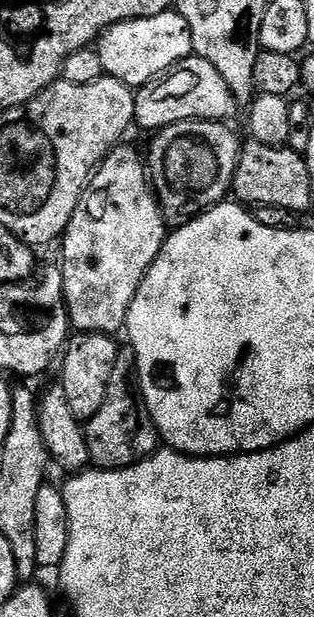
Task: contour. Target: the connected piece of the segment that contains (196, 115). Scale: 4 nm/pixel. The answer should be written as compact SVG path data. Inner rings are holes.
M194 55L177 62L171 72L153 78L135 93L135 125L150 131L158 131L182 121L227 123L232 120L230 117L234 115L235 109L235 96L233 91L229 91L229 83L221 79L221 71L217 71L213 63Z

